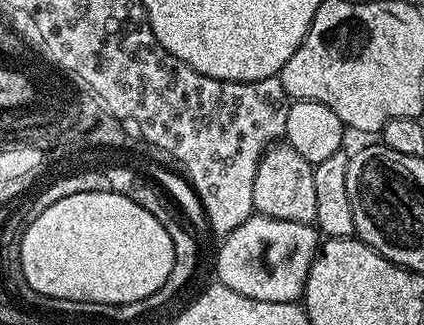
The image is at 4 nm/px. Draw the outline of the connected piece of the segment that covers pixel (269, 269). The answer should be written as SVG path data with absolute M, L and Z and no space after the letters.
M252 215L241 227L237 227L222 238L223 246L218 246L213 257L213 269L218 284L229 287L249 299L261 299L269 303L298 302L303 296L303 288L321 244L321 234L314 224L289 223L289 219L273 219Z

